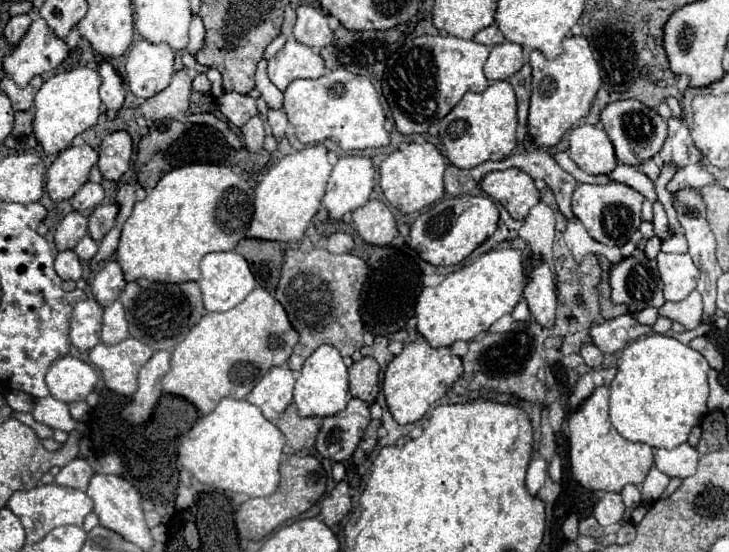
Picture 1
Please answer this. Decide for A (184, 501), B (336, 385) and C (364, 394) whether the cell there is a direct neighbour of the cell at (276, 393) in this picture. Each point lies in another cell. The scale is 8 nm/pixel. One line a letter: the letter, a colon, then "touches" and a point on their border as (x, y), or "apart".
A: touches (259, 409)
B: touches (293, 388)
C: apart

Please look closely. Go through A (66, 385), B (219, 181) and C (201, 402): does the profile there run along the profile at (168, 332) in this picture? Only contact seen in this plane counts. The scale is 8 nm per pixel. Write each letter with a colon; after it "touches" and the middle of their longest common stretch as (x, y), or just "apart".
A: apart
B: touches (161, 281)
C: touches (187, 332)

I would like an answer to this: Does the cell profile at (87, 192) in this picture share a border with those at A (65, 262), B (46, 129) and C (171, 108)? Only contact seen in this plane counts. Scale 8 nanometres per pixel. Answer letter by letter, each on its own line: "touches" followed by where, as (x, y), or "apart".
A: apart
B: apart
C: apart

